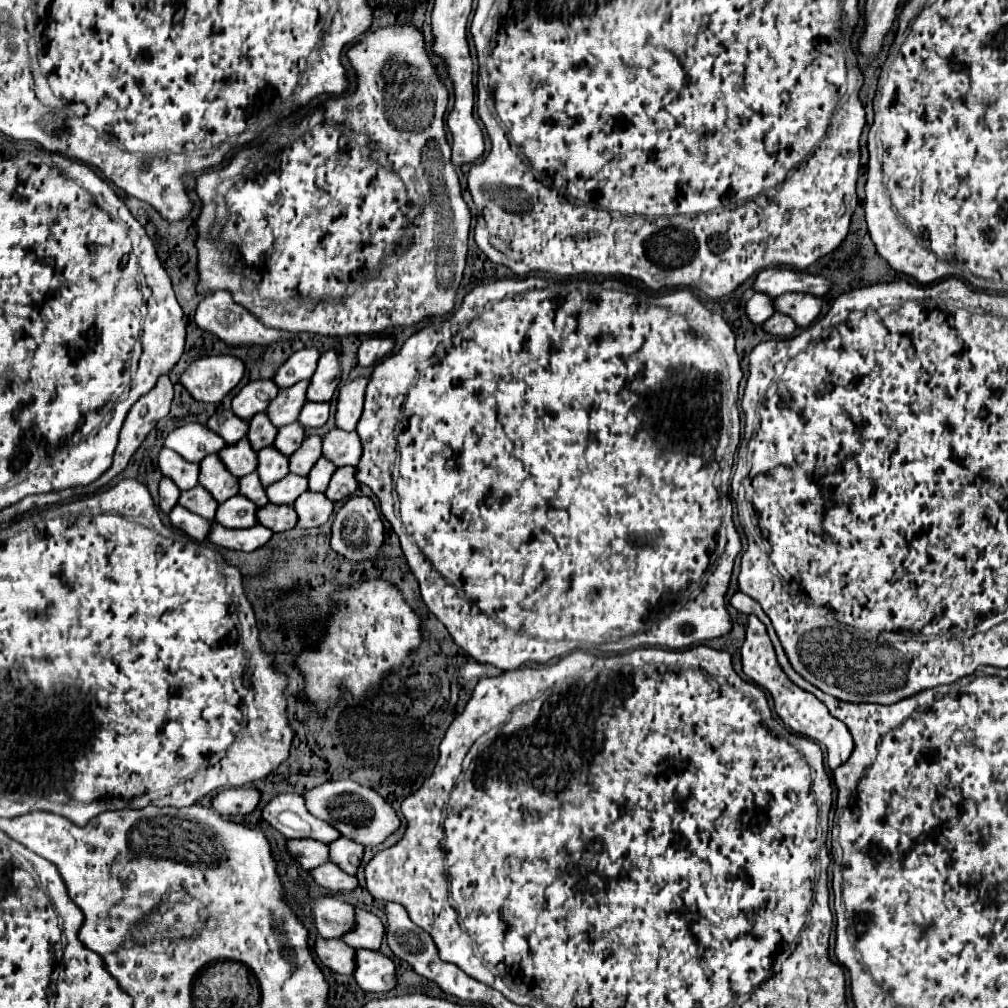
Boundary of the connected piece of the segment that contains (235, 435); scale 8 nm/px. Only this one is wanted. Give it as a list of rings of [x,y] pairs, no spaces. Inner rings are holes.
[[[227,411],[227,417],[225,417],[225,413],[215,413],[207,421],[207,427],[213,433],[217,433],[219,437],[223,437],[227,445],[237,443],[239,439],[243,439],[247,435],[247,421],[239,419],[233,411]]]

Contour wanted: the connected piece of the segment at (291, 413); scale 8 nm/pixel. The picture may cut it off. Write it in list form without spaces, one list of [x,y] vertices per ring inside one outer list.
[[[299,381],[287,389],[279,389],[279,395],[269,403],[267,417],[271,419],[271,423],[277,429],[297,421],[297,415],[299,415],[303,403],[307,401],[305,399],[307,385],[309,385],[309,381]]]

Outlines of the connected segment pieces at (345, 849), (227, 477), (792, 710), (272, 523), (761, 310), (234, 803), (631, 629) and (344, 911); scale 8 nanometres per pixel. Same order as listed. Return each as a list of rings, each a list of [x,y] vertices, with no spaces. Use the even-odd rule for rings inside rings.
[[[339,837],[329,843],[329,861],[339,865],[349,875],[355,875],[361,857],[363,857],[363,845],[353,843],[347,837]]]
[[[207,455],[199,463],[199,485],[203,485],[217,503],[227,501],[229,497],[237,495],[239,491],[239,479],[233,477],[229,471],[225,471],[223,463],[219,463],[217,455]]]
[[[755,615],[747,617],[747,633],[745,633],[745,641],[741,647],[741,663],[743,663],[743,673],[755,685],[769,691],[769,695],[773,697],[773,703],[775,703],[775,711],[783,723],[793,733],[809,737],[827,749],[827,763],[831,769],[839,767],[841,763],[845,763],[849,759],[849,755],[853,751],[853,739],[851,739],[851,733],[847,731],[845,723],[831,717],[827,707],[823,707],[823,703],[819,703],[811,693],[805,693],[795,683],[791,683],[787,679],[787,675],[783,675],[783,671],[775,659],[775,651],[773,651],[769,635],[765,631],[765,625]]]
[[[267,503],[265,507],[257,509],[257,521],[263,527],[269,527],[273,533],[287,531],[287,529],[295,527],[295,511],[291,505]]]
[[[755,293],[745,305],[745,313],[753,325],[761,325],[775,313],[773,299],[763,295],[763,293]]]
[[[225,789],[211,799],[211,807],[223,817],[241,817],[251,813],[259,803],[259,791],[249,789]]]
[[[529,277],[529,279],[501,279],[501,281],[493,281],[489,285],[475,287],[471,293],[465,295],[463,305],[459,307],[459,311],[455,311],[453,315],[445,317],[445,321],[443,319],[433,321],[431,325],[427,325],[419,333],[411,335],[403,343],[399,353],[383,359],[373,369],[371,379],[367,383],[367,389],[365,389],[365,411],[363,411],[363,415],[361,415],[359,423],[357,423],[357,429],[355,429],[359,439],[361,439],[361,445],[363,445],[363,455],[361,455],[361,459],[359,459],[357,467],[355,467],[357,481],[365,483],[365,485],[369,485],[373,489],[373,493],[377,495],[377,499],[381,503],[381,513],[387,517],[387,521],[391,523],[395,533],[397,533],[397,529],[401,531],[401,535],[397,533],[401,549],[405,553],[405,559],[407,559],[413,575],[419,581],[421,597],[423,597],[425,605],[429,607],[429,611],[449,629],[449,633],[455,639],[455,643],[461,649],[465,649],[479,663],[491,663],[491,665],[495,665],[495,667],[499,667],[503,671],[513,671],[513,669],[519,669],[519,667],[527,665],[529,661],[547,663],[553,657],[564,657],[567,653],[571,653],[573,649],[603,651],[603,653],[619,653],[619,651],[627,651],[627,649],[633,649],[633,647],[685,649],[685,647],[697,645],[701,641],[715,639],[715,637],[721,637],[721,635],[729,633],[731,619],[729,619],[729,611],[725,607],[725,593],[727,593],[727,587],[729,587],[733,561],[735,561],[737,553],[742,551],[742,544],[739,541],[737,531],[735,531],[732,518],[733,504],[731,498],[727,497],[727,485],[723,481],[725,475],[731,475],[729,469],[733,465],[733,453],[735,453],[735,447],[739,443],[739,409],[737,409],[737,399],[739,397],[737,397],[737,387],[739,387],[739,381],[743,377],[741,367],[739,367],[739,357],[735,353],[735,335],[733,335],[731,327],[725,323],[725,319],[719,313],[713,313],[707,307],[703,307],[703,303],[698,297],[692,291],[687,291],[687,289],[657,297],[649,297],[649,295],[639,293],[639,291],[637,293],[627,293],[627,291],[617,291],[617,289],[605,289],[603,283],[591,283],[587,289],[583,289],[583,287],[567,289],[565,285],[545,285],[543,283],[543,291],[535,291],[535,287],[539,283],[541,283],[541,279]],[[539,305],[549,305],[549,337],[547,337],[547,321],[545,321],[545,331],[543,331],[543,321],[539,325],[539,309],[537,309]],[[398,453],[401,463],[399,463],[399,473],[395,477],[393,468]]]
[[[317,897],[313,901],[313,919],[323,939],[339,939],[353,927],[353,907],[335,897]]]

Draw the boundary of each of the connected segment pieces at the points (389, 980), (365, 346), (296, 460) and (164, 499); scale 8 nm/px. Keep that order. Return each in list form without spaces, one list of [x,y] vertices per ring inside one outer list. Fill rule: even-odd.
[[[371,949],[355,951],[355,971],[353,977],[363,991],[391,991],[397,985],[395,963]]]
[[[371,337],[365,339],[357,351],[357,359],[361,367],[371,367],[375,365],[381,357],[385,357],[393,347],[393,339],[385,339],[385,337]]]
[[[309,435],[303,445],[289,457],[289,471],[295,475],[307,475],[321,457],[321,437]]]
[[[163,477],[159,481],[159,509],[163,513],[169,513],[171,507],[175,507],[175,503],[179,499],[179,493],[181,491],[175,487],[175,483],[171,483],[171,479]]]

